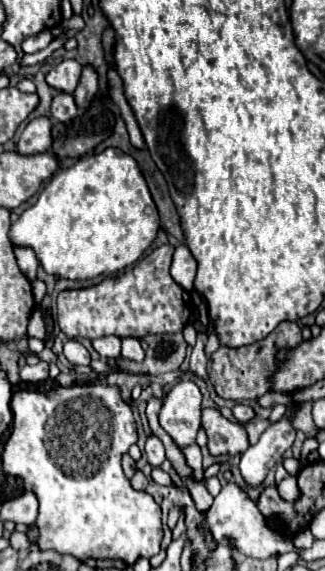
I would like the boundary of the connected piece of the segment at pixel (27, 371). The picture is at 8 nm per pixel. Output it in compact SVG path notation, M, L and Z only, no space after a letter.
M41 361L39 365L25 365L21 369L21 381L25 383L37 383L37 381L45 381L49 377L49 365L45 361Z

